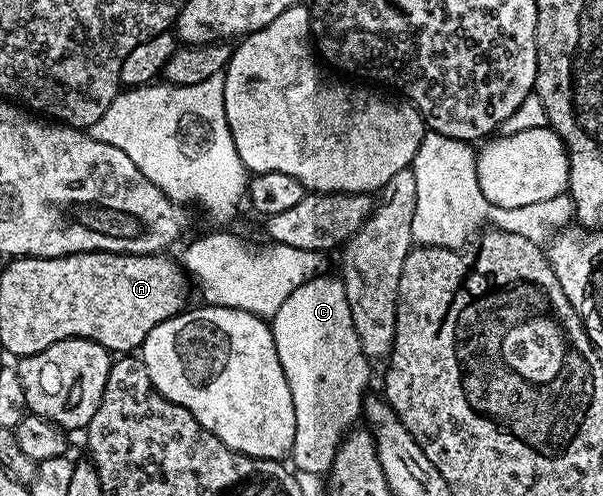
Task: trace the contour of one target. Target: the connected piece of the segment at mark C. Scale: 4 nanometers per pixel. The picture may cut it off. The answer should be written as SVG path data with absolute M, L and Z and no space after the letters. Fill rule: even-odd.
M332 275L305 282L285 299L280 309L271 316L270 324L277 357L292 392L296 414L296 432L290 450L291 466L301 474L325 476L329 474L338 445L345 433L357 418L361 418L366 397L364 391L370 377L370 363L363 353L359 337L356 336L345 283Z

